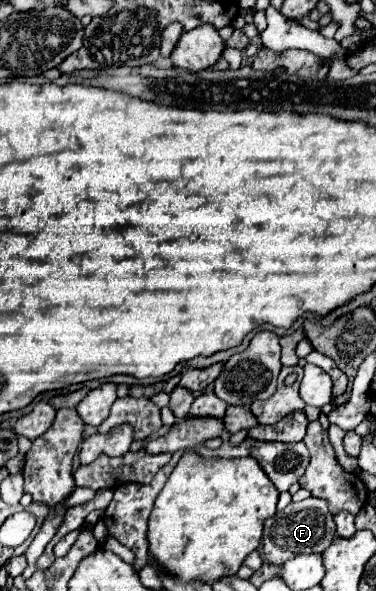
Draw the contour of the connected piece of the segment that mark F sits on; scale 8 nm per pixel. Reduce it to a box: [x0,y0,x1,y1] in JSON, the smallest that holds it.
[262,498,336,566]

